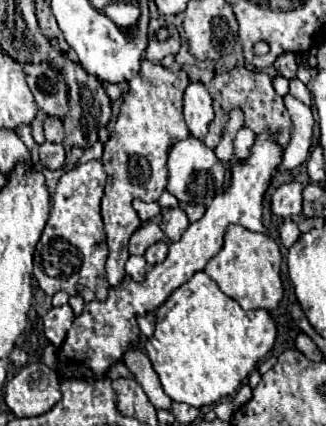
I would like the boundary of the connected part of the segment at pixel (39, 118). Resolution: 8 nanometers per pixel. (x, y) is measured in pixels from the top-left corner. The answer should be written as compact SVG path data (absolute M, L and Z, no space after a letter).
M37 110L37 116L33 118L33 124L31 124L31 130L33 130L33 138L37 144L43 144L45 138L43 138L43 120L45 120L45 112Z

